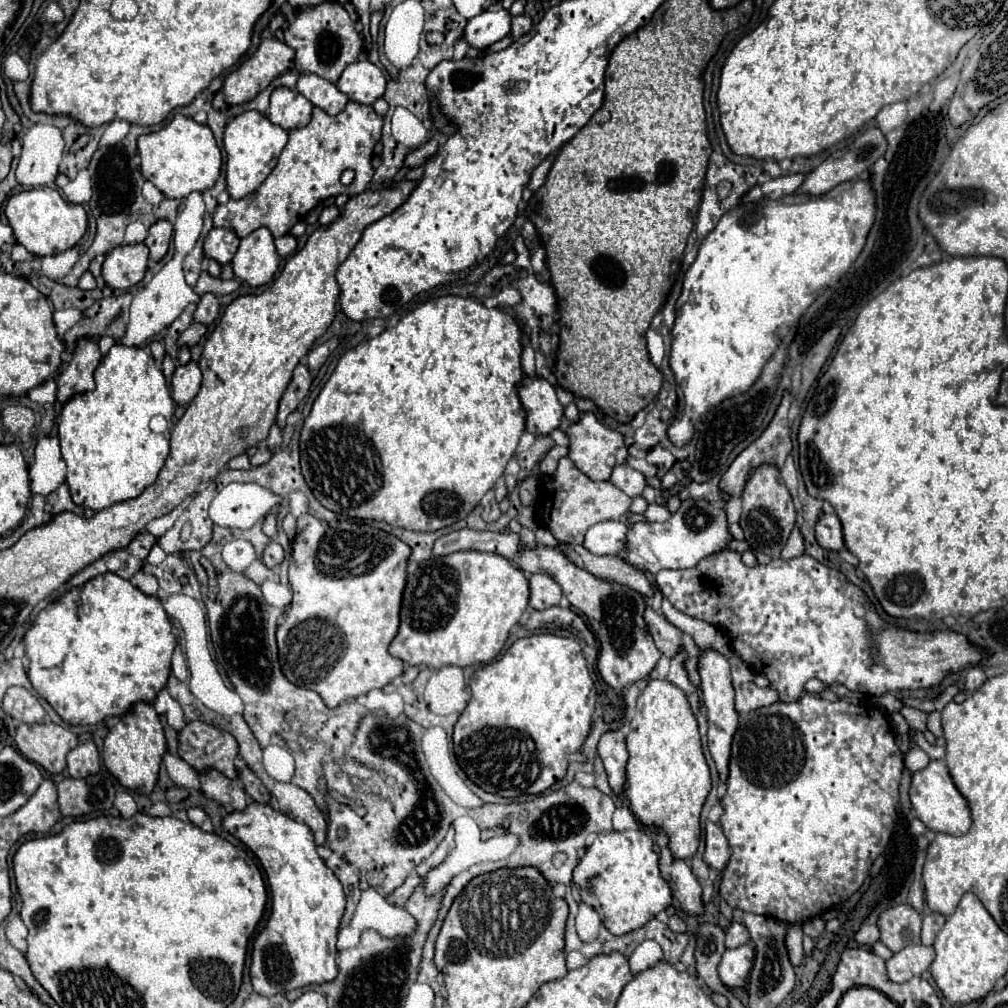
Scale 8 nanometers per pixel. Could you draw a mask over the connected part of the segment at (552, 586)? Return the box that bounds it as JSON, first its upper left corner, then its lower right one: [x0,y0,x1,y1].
[529,574,561,610]

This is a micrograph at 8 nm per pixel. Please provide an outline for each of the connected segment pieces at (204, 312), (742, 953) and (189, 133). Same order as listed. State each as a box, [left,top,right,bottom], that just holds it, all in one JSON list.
[[193,294,219,326],[719,944,753,988],[139,114,223,200]]

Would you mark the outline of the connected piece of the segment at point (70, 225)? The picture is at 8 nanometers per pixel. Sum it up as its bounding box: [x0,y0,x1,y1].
[5,188,87,256]

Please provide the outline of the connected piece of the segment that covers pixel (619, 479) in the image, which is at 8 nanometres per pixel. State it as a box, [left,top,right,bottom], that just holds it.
[611,466,647,498]

